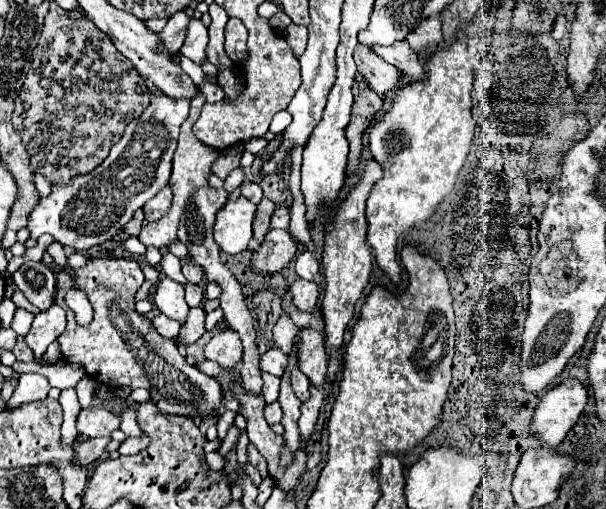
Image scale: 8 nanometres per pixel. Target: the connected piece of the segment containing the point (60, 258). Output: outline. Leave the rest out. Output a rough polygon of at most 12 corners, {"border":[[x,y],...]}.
{"border":[[53,242],[47,252],[53,256],[53,262],[71,272],[67,264],[67,254],[63,244]]}

